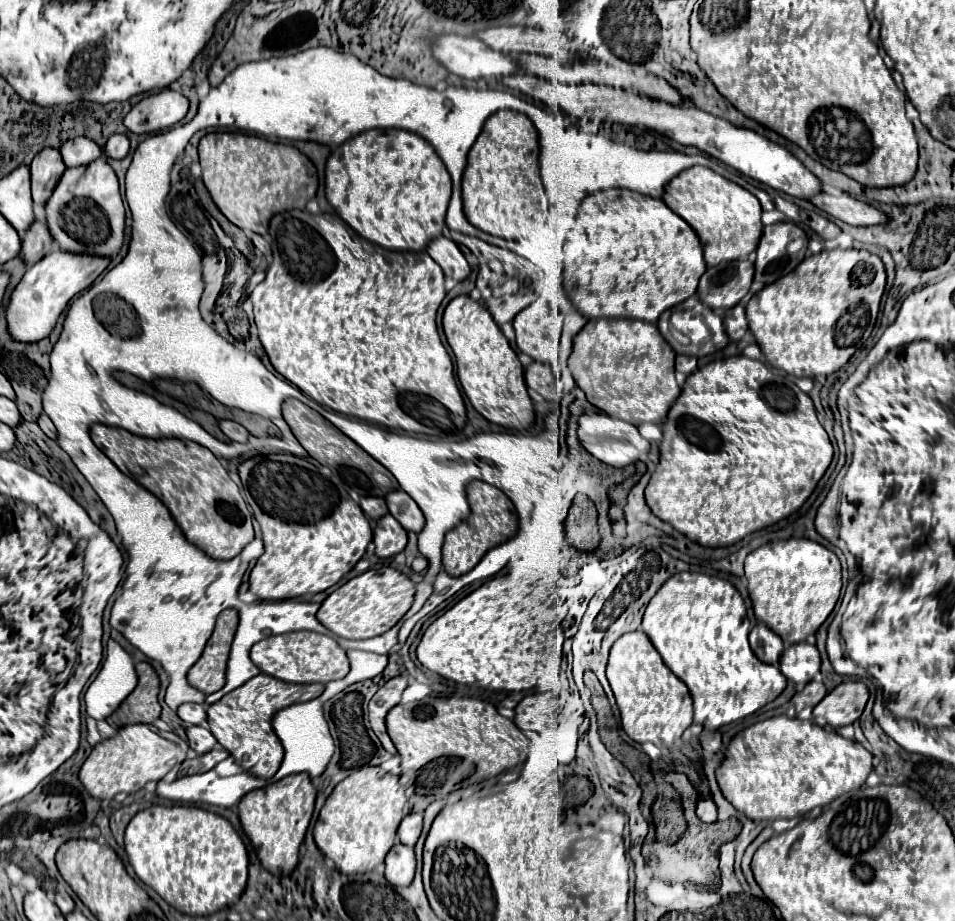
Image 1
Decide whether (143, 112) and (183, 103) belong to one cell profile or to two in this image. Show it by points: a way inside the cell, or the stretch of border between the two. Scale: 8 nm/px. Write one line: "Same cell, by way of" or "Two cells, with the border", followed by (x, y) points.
Same cell, by way of (163, 101)

